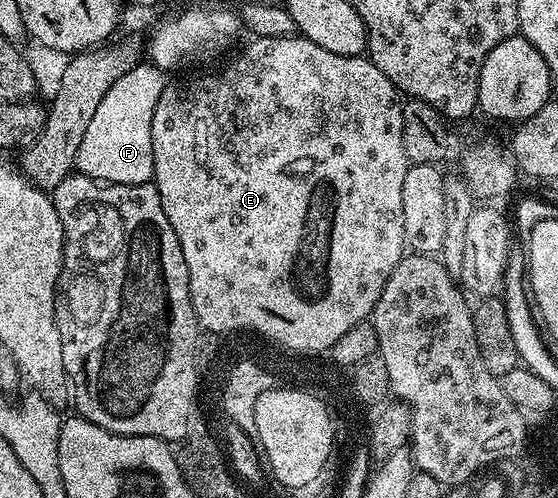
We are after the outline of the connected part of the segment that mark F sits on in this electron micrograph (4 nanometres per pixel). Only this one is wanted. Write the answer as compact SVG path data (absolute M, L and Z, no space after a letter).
M140 62L124 78L120 78L104 94L104 102L92 117L84 142L74 159L75 169L81 175L100 180L103 184L149 184L154 178L152 154L152 114L160 94L166 88L167 77L162 69Z

